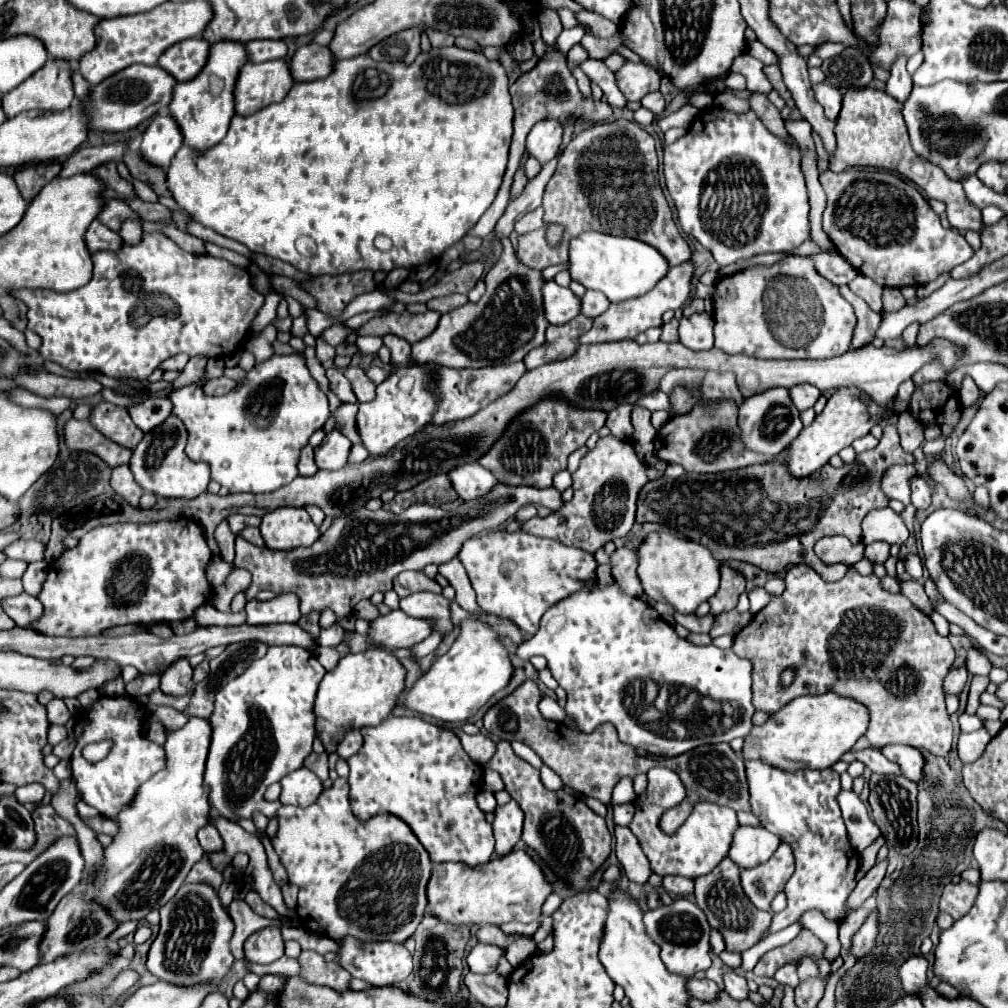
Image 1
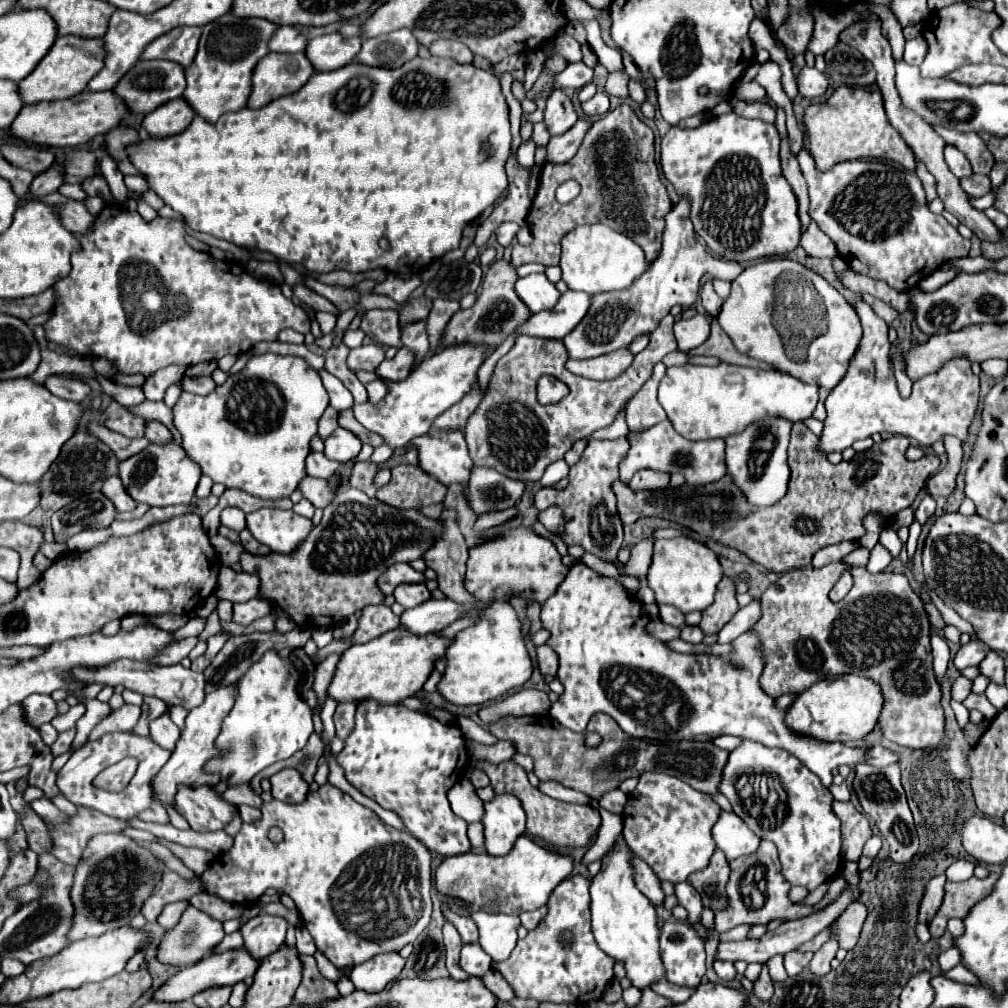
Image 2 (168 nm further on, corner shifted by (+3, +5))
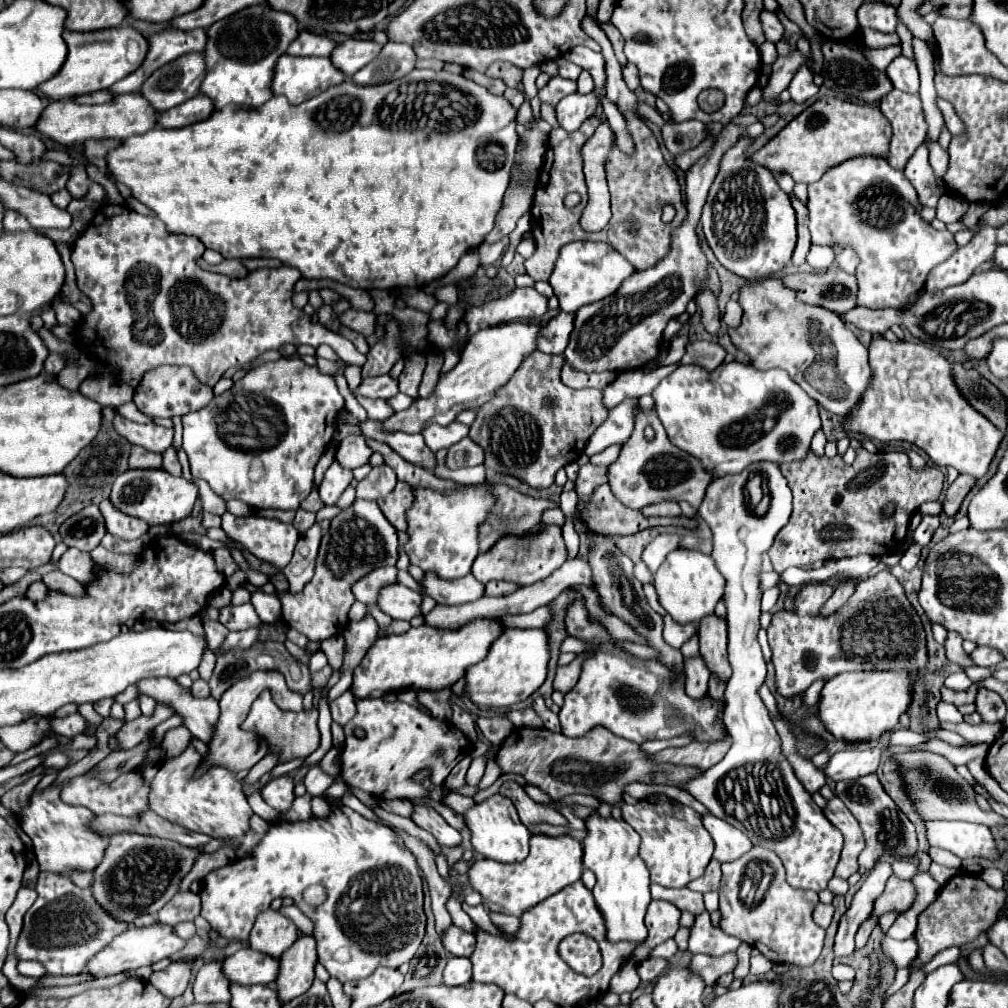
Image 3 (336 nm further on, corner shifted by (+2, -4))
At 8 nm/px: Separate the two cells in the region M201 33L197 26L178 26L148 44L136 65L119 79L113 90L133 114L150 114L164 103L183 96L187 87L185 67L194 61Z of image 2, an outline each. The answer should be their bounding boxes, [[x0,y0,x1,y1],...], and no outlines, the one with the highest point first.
[[141,26,201,67],[113,59,186,114]]

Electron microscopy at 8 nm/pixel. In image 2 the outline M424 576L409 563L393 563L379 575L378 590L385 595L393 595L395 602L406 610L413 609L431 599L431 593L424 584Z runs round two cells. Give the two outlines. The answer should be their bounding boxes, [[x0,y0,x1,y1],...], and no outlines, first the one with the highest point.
[[377,563,425,595],[392,583,431,610]]

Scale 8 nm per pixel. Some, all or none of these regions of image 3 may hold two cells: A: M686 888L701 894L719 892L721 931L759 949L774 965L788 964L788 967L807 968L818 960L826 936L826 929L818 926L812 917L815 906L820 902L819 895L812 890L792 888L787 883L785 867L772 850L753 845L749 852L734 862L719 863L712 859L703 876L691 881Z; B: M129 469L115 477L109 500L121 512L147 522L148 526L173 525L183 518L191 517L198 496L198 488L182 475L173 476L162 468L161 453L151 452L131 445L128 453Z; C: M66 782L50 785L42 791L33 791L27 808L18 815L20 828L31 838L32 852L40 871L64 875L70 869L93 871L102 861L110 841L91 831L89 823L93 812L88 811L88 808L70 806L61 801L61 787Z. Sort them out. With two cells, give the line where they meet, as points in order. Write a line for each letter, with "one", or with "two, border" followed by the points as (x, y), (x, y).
A: two, border (721, 863), (721, 886), (718, 891)
B: two, border (161, 467), (145, 468), (129, 469)
C: one

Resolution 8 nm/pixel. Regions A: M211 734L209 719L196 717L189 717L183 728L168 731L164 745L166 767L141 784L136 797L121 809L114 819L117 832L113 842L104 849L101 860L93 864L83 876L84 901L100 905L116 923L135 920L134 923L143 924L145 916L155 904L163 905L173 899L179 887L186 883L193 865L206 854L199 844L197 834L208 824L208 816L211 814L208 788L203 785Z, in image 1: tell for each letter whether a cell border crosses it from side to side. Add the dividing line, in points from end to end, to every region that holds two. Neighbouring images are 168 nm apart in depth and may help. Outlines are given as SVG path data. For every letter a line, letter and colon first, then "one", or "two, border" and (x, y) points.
A: one

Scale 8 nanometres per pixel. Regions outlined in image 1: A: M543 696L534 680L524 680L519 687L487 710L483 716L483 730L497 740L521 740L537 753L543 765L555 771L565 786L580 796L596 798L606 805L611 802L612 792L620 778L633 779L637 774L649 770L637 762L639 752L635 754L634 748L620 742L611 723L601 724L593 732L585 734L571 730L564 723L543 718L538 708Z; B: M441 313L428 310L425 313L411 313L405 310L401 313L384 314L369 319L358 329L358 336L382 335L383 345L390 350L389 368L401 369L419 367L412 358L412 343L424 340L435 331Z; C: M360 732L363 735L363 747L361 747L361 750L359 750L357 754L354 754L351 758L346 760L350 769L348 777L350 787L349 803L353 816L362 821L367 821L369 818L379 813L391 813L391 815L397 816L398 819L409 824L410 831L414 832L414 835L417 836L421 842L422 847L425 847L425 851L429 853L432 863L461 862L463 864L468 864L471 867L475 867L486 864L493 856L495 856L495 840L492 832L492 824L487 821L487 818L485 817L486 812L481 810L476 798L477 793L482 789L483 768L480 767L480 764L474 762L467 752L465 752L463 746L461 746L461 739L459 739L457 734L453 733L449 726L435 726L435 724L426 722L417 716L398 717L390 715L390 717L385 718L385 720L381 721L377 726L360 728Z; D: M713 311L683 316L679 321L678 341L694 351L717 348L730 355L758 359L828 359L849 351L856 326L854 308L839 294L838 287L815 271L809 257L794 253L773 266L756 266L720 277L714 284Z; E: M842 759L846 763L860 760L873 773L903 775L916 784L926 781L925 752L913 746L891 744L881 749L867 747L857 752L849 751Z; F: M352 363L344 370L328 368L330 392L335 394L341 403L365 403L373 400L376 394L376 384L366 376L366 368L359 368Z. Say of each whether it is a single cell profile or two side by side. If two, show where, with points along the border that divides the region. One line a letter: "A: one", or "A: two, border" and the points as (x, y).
A: one
B: two, border (382, 335), (390, 333), (402, 337), (411, 343)
C: one
D: two, border (712, 313), (713, 330), (714, 346)
E: two, border (881, 749), (887, 757), (897, 764), (902, 774)
F: two, border (343, 370), (343, 375), (350, 384), (358, 402)

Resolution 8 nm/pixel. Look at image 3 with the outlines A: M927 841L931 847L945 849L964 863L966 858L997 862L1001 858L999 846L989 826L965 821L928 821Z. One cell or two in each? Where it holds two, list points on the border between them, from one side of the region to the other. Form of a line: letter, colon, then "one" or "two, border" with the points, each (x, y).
A: one

